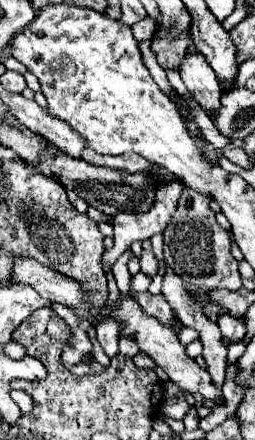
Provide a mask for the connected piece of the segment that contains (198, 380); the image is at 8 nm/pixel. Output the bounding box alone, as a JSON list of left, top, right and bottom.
[116,297,226,405]

